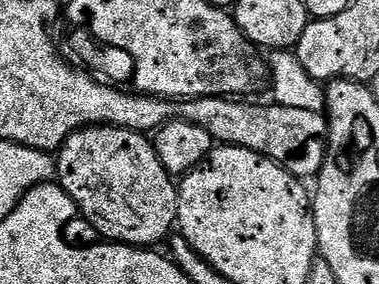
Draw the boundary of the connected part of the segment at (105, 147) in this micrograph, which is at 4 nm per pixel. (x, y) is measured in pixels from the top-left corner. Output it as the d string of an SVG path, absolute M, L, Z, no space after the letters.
M87 127L79 132L71 133L70 138L66 140L65 145L62 146L60 152L56 157L56 177L60 182L67 195L74 201L77 212L82 212L84 216L90 220L90 225L99 233L99 238L105 239L110 243L121 243L124 245L137 245L139 247L154 247L157 241L162 241L170 233L170 228L175 228L178 219L178 189L172 182L171 174L166 172L165 167L160 163L157 151L154 150L153 144L149 140L146 141L141 132L133 129L120 129L117 127Z

